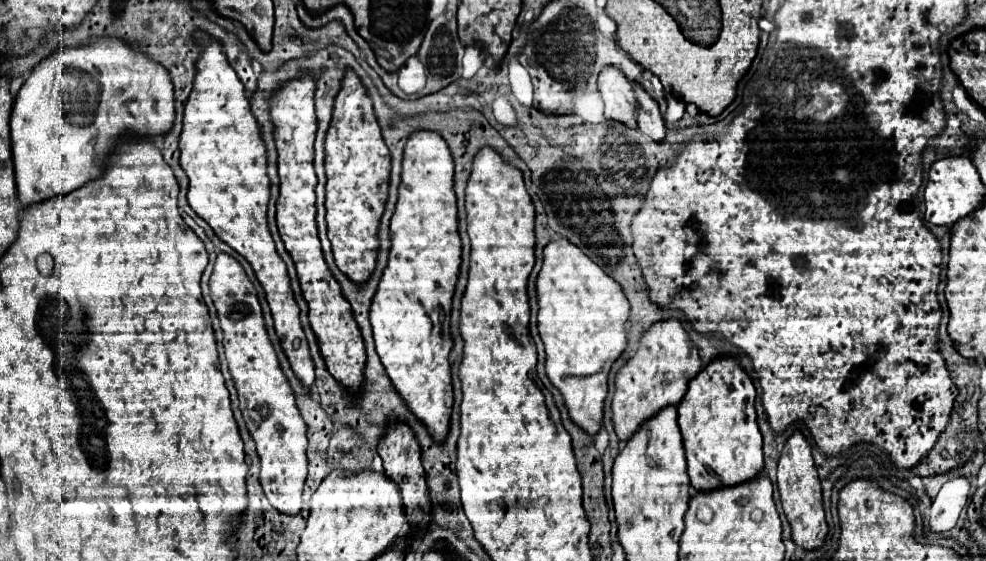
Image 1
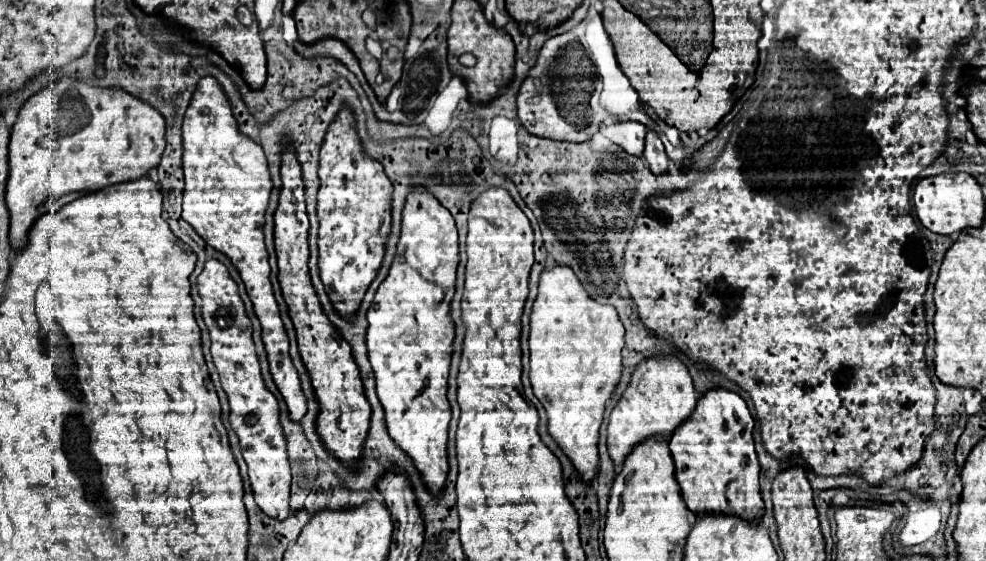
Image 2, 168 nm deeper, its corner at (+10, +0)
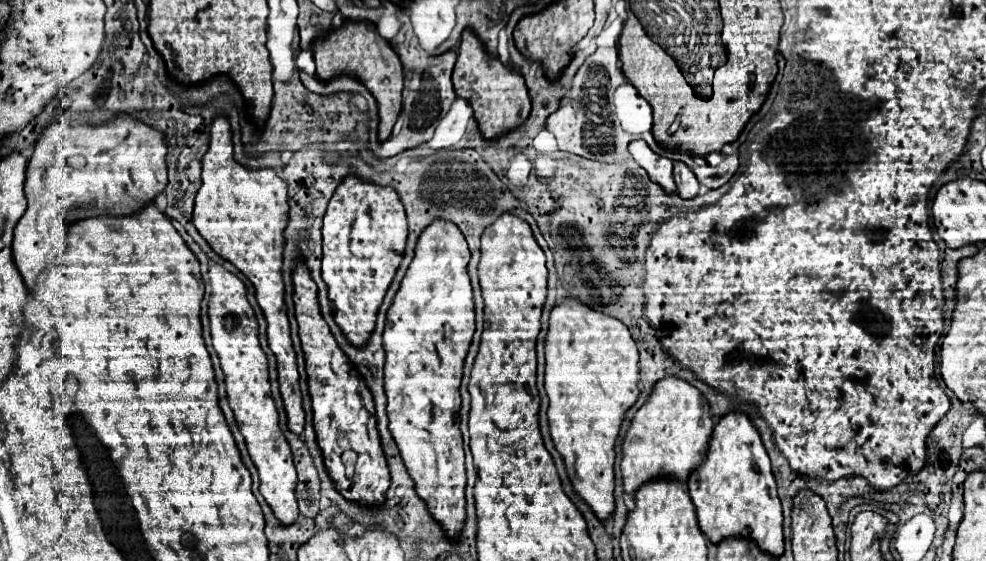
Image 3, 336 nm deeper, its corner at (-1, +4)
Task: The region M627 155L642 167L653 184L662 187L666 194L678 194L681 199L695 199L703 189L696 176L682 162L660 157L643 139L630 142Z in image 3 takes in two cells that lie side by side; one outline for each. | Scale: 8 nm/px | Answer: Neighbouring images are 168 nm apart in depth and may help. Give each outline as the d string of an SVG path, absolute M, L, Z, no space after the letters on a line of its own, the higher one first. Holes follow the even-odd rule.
M643 139L630 142L627 146L627 155L648 173L648 178L653 184L662 187L666 194L677 194L673 161L654 153Z
M674 162L674 181L677 186L677 194L681 199L695 199L703 189L696 176L682 162Z

